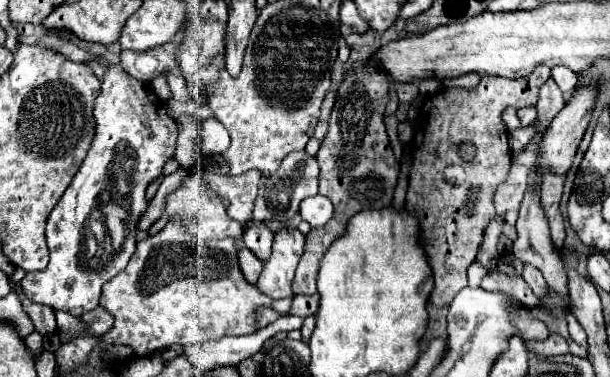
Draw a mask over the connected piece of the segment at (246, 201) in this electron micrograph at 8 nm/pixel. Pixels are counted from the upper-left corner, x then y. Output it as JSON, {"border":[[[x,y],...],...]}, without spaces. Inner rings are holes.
{"border":[[[204,169],[204,183],[221,197],[230,201],[228,215],[242,225],[252,217],[252,207],[258,195],[258,181],[260,171],[246,171],[242,175],[223,176]]]}

